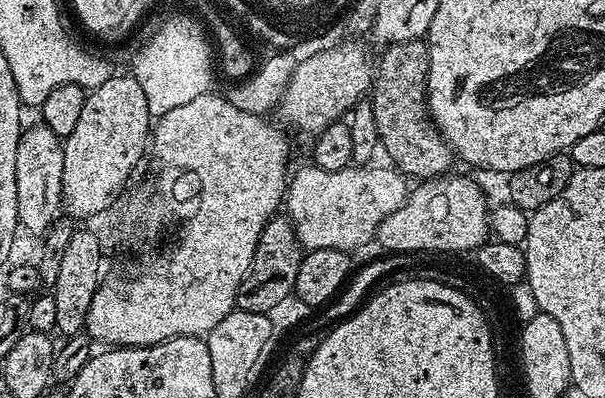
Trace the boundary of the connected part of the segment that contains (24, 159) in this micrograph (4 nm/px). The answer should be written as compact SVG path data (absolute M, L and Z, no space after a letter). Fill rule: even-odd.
M41 122L27 127L16 146L16 210L21 231L31 232L42 238L49 232L64 208L62 187L64 186L63 137L52 134Z

